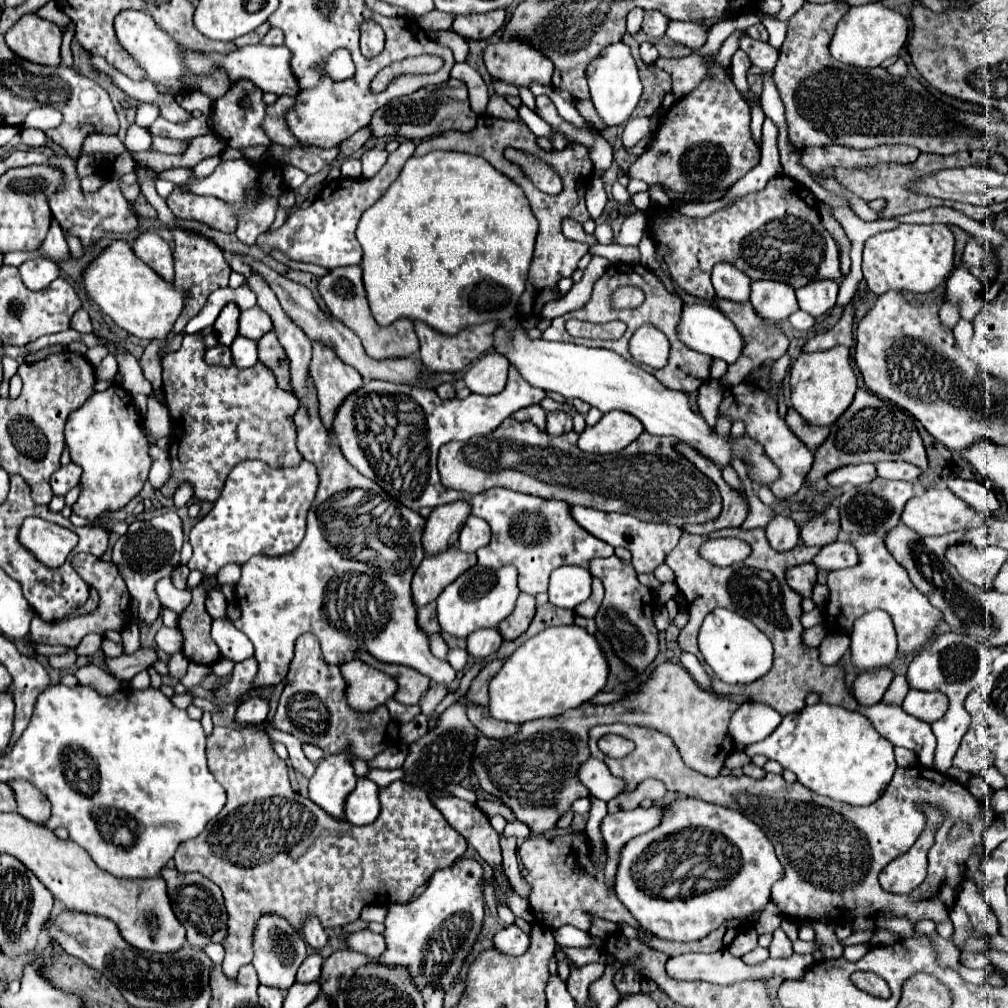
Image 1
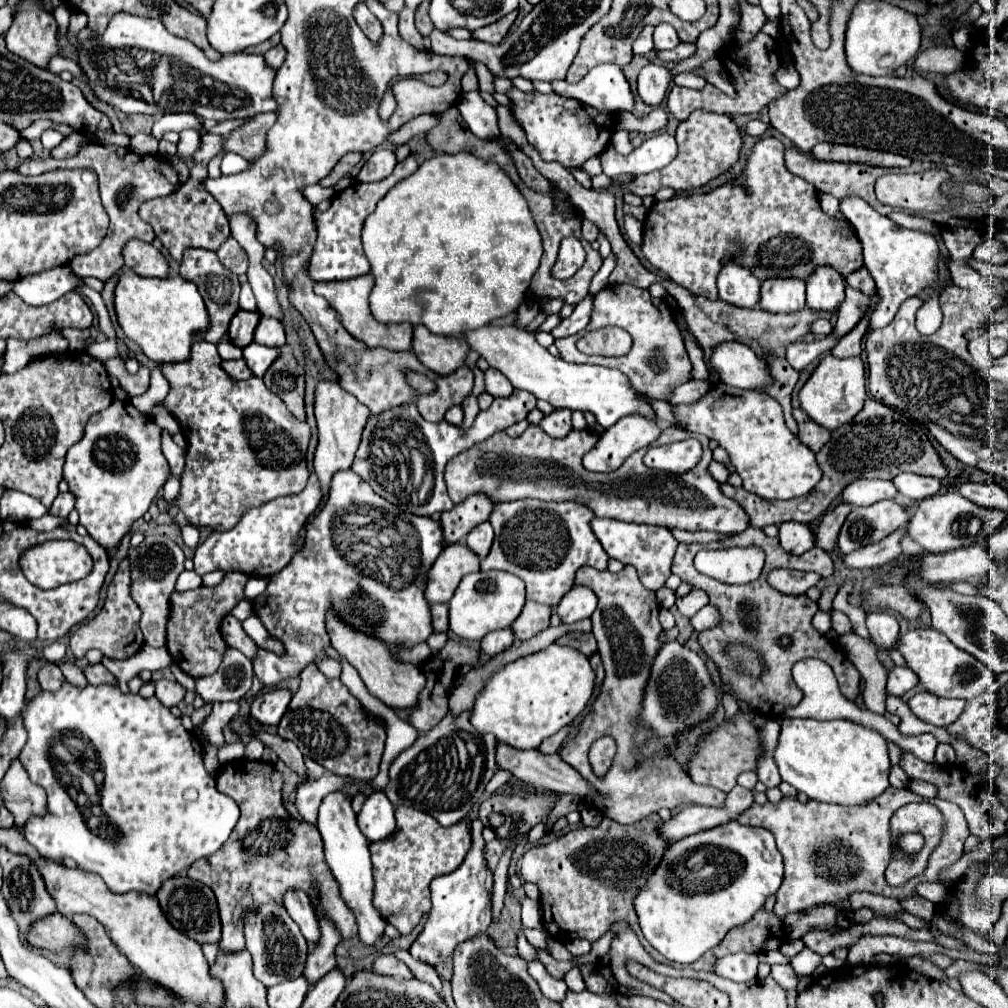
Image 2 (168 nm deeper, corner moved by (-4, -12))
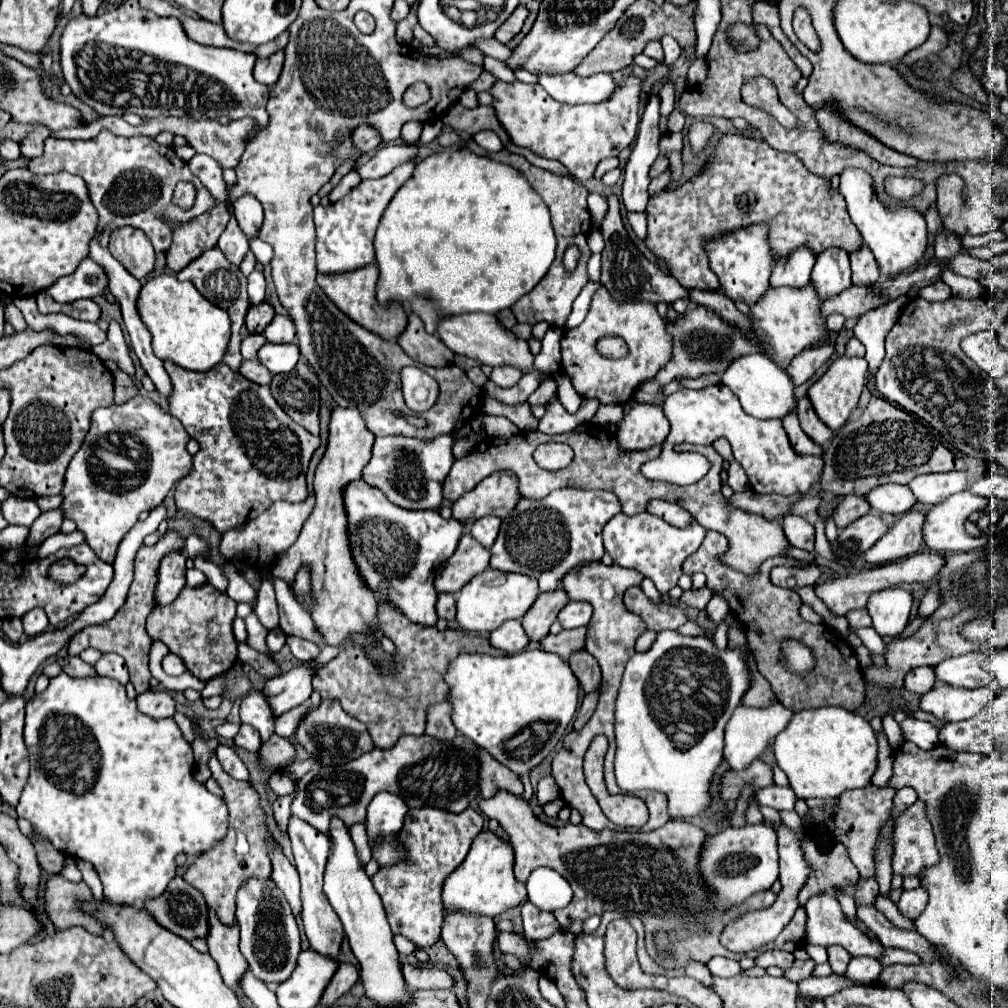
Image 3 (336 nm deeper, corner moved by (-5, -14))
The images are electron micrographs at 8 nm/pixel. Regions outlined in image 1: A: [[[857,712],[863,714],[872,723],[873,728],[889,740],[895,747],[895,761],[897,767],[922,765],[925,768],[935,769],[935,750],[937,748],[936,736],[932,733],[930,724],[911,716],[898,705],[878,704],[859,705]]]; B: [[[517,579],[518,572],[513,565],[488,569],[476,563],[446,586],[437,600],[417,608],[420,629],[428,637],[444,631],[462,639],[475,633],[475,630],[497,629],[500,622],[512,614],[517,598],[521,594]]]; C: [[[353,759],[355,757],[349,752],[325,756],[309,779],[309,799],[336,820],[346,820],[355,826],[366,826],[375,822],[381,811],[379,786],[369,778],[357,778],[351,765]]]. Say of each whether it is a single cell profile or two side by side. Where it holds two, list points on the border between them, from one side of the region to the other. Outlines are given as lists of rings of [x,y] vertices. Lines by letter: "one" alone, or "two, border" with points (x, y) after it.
A: two, border (895, 747), (907, 748), (917, 758), (919, 764)
B: two, border (435, 600), (436, 616), (441, 630)
C: two, border (357, 778), (353, 790), (343, 800), (344, 819)

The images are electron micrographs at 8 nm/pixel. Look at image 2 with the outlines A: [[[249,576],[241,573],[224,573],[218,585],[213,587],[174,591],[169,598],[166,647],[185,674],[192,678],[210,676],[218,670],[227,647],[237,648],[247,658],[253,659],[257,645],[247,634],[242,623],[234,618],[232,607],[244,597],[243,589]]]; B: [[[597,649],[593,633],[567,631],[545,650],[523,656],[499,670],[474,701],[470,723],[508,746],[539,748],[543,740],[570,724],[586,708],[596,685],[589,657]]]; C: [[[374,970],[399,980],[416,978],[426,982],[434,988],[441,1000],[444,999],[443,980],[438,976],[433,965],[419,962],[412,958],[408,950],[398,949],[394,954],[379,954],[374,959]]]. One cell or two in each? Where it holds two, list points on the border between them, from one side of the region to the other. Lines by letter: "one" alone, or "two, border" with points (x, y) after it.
A: two, border (230, 613), (226, 613), (220, 619), (218, 626), (220, 636), (227, 646)
B: two, border (555, 643), (570, 645), (588, 657)
C: two, border (393, 954), (408, 967), (415, 977)

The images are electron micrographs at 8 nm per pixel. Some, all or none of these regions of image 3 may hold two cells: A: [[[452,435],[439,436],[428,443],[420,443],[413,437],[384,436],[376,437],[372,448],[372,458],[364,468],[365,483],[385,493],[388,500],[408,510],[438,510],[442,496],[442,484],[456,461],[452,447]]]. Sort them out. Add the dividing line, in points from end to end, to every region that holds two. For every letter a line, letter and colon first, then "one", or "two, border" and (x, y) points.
A: one

